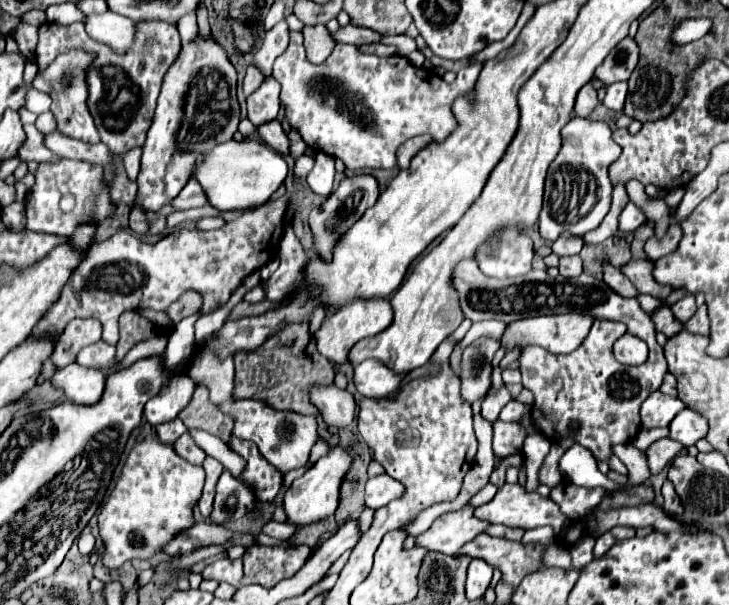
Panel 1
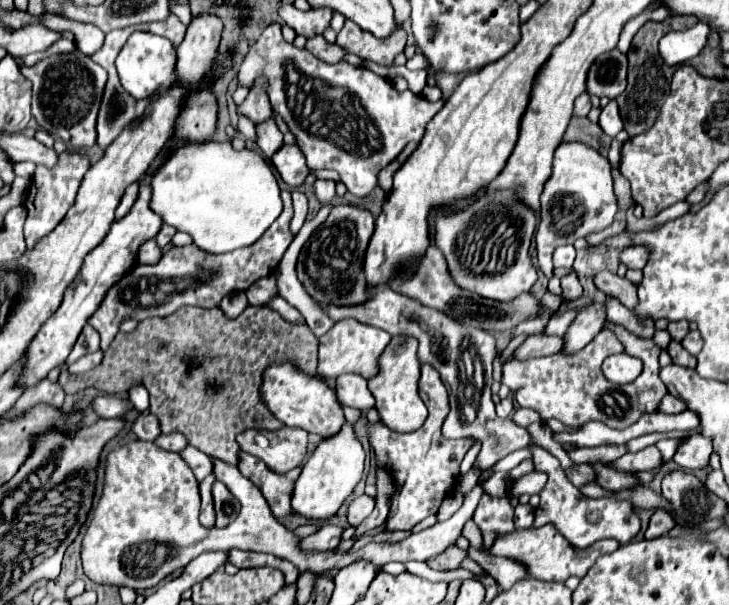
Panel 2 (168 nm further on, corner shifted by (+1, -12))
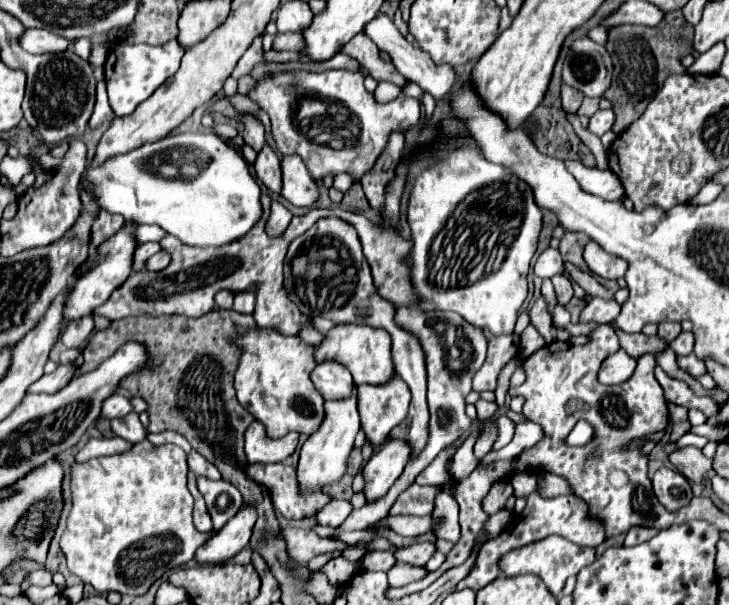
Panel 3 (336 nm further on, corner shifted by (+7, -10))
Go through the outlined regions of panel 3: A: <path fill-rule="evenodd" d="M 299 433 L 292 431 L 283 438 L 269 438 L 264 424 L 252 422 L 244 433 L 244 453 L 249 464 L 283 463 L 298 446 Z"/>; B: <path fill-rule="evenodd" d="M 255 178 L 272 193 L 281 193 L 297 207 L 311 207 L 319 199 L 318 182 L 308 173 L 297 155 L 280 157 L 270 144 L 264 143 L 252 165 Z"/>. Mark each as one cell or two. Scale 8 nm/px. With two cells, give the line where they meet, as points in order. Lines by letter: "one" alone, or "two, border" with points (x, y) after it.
A: one
B: two, border (281, 157), (281, 175), (281, 192)

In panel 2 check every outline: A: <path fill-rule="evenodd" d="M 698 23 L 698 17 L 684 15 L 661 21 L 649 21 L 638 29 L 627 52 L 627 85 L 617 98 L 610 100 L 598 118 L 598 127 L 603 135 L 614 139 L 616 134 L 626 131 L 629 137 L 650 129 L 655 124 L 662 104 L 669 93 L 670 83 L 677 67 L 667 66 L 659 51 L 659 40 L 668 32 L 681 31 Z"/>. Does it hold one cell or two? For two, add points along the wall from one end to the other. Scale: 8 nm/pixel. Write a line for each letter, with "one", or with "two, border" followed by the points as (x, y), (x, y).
A: two, border (615, 99), (619, 116), (622, 120), (623, 130)

